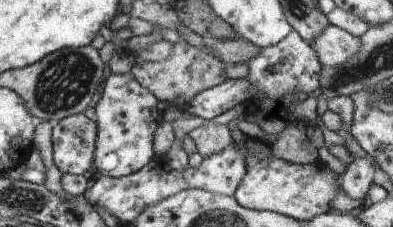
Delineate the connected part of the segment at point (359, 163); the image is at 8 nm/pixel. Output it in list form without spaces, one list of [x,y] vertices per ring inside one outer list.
[[[358,158],[351,163],[340,182],[344,192],[350,197],[368,203],[368,189],[373,183],[376,164],[367,158]]]

